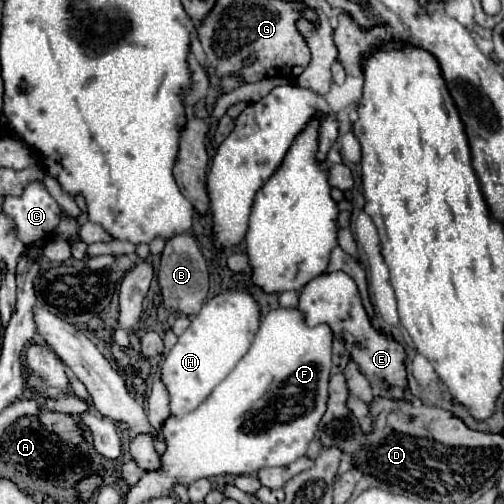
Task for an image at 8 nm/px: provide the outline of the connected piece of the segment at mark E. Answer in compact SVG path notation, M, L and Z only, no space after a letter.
M332 272L332 274L322 274L314 280L310 280L300 294L300 304L298 308L306 314L308 318L308 326L316 326L320 322L330 324L330 328L334 330L336 336L342 336L346 342L346 348L352 354L352 360L360 366L360 370L368 376L370 384L380 384L382 392L380 396L388 396L388 386L400 386L400 388L408 388L406 386L406 372L404 372L404 348L394 342L390 336L378 334L372 324L368 314L364 312L356 282L344 274L344 272Z

